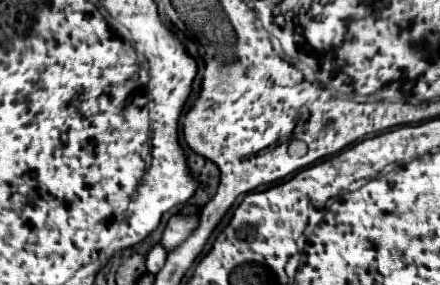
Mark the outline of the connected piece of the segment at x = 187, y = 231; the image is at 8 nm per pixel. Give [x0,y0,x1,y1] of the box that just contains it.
[161,214,199,252]

